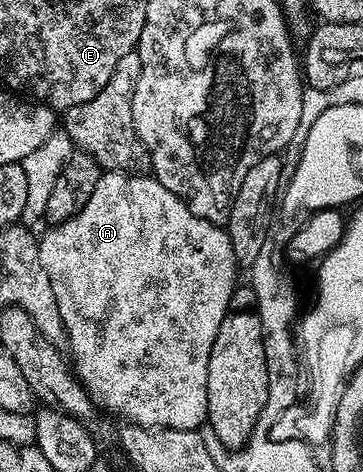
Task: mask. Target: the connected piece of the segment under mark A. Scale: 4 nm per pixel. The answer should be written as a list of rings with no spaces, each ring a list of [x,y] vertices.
[[[117,172],[103,173],[102,179],[96,184],[96,192],[92,192],[88,199],[88,204],[84,204],[84,208],[80,208],[76,216],[51,225],[49,229],[46,235],[41,235],[38,244],[40,260],[44,264],[44,272],[48,272],[52,292],[56,295],[60,320],[64,320],[68,354],[70,350],[73,369],[85,386],[87,395],[101,409],[103,406],[108,413],[119,414],[126,418],[122,420],[136,426],[198,430],[206,422],[208,412],[208,360],[212,356],[212,344],[216,344],[216,332],[220,332],[224,316],[232,309],[230,301],[240,282],[240,267],[232,252],[232,240],[226,235],[225,229],[217,222],[209,222],[193,214],[188,204],[184,204],[184,200],[168,192],[168,188],[164,188],[164,184],[157,182],[154,177]]]

